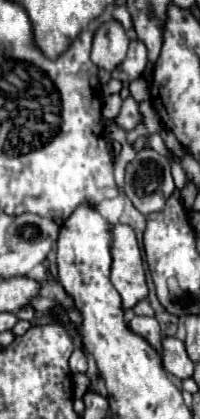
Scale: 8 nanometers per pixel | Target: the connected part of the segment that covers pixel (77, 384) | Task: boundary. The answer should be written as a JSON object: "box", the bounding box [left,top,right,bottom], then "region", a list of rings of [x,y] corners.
{"box":[72,374,90,398],"region":[[[74,374],[72,382],[74,382],[74,396],[76,398],[82,398],[90,388],[90,378],[86,374]]]}

